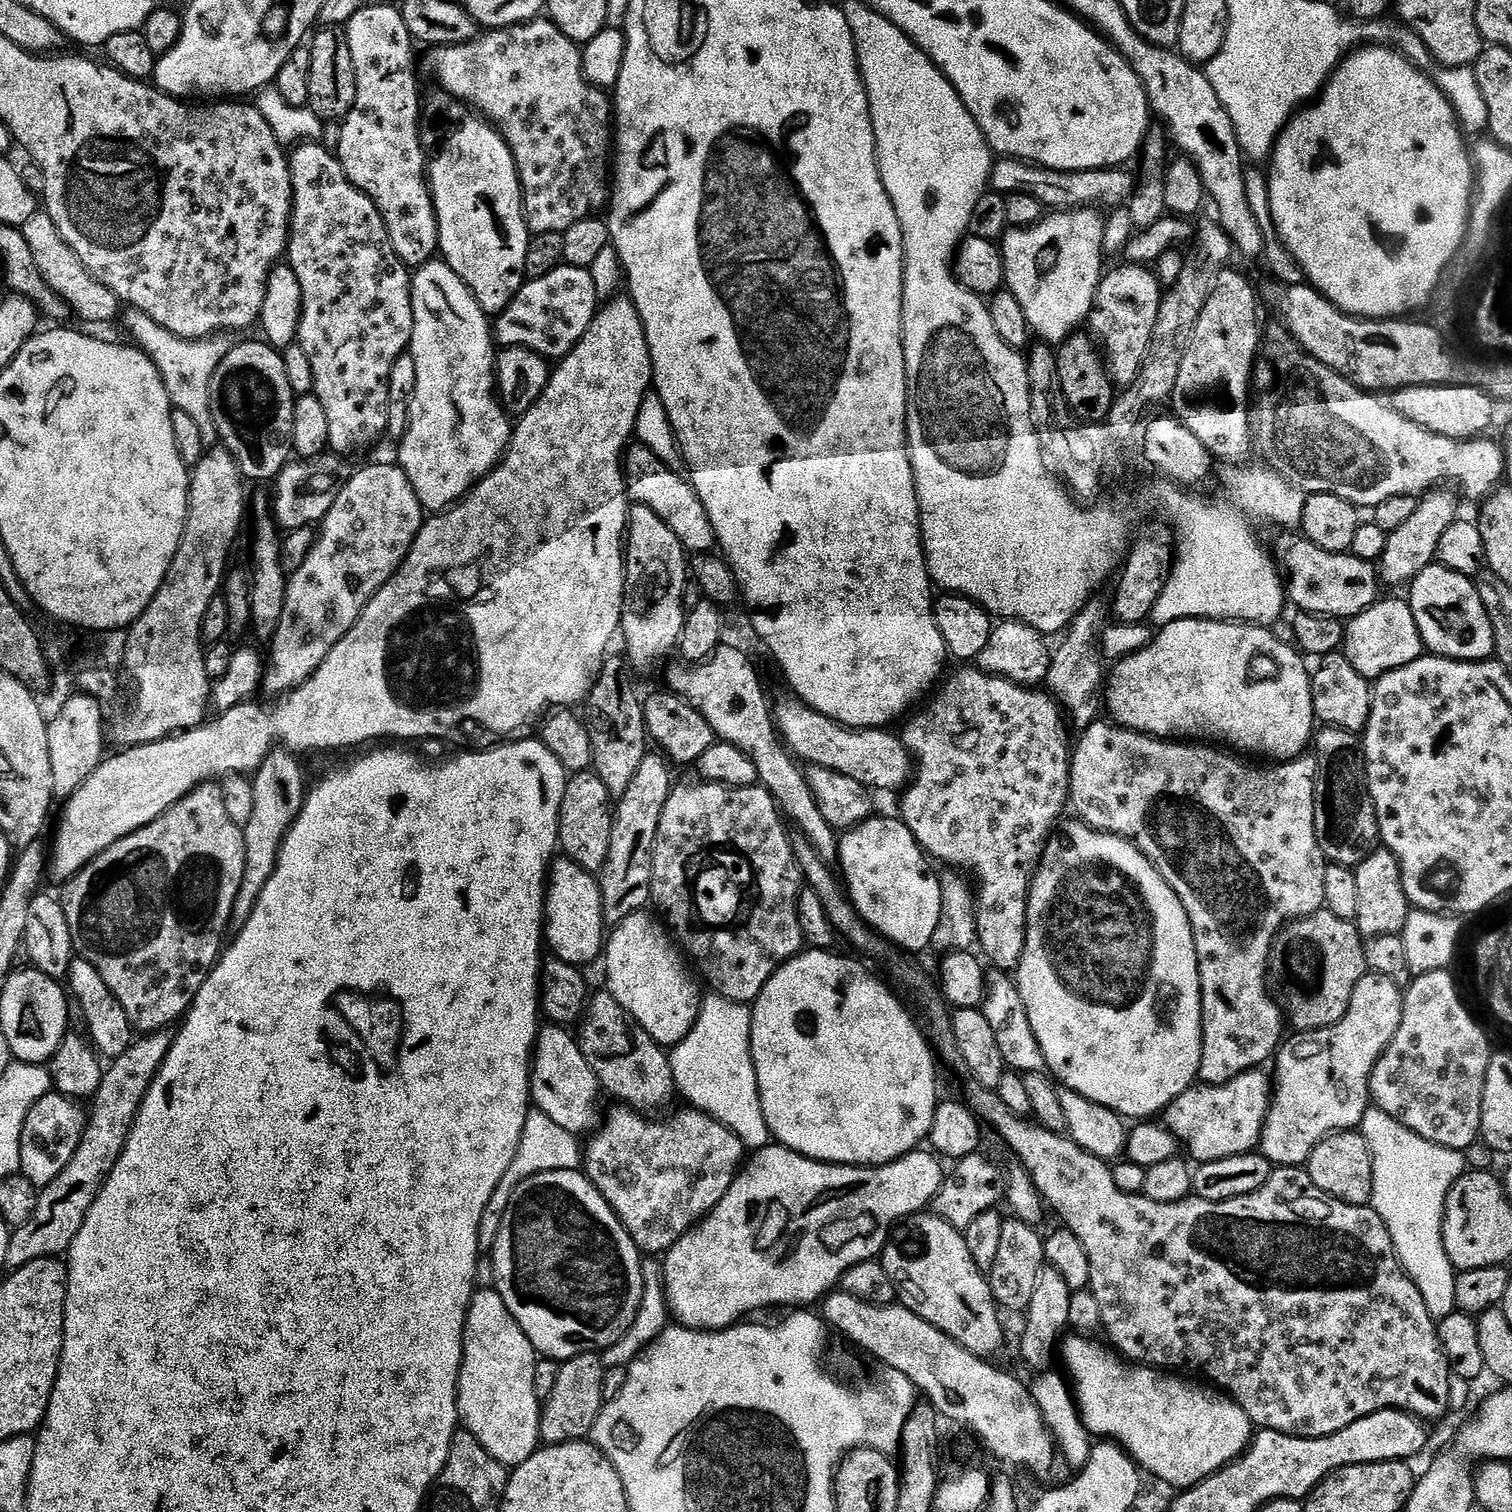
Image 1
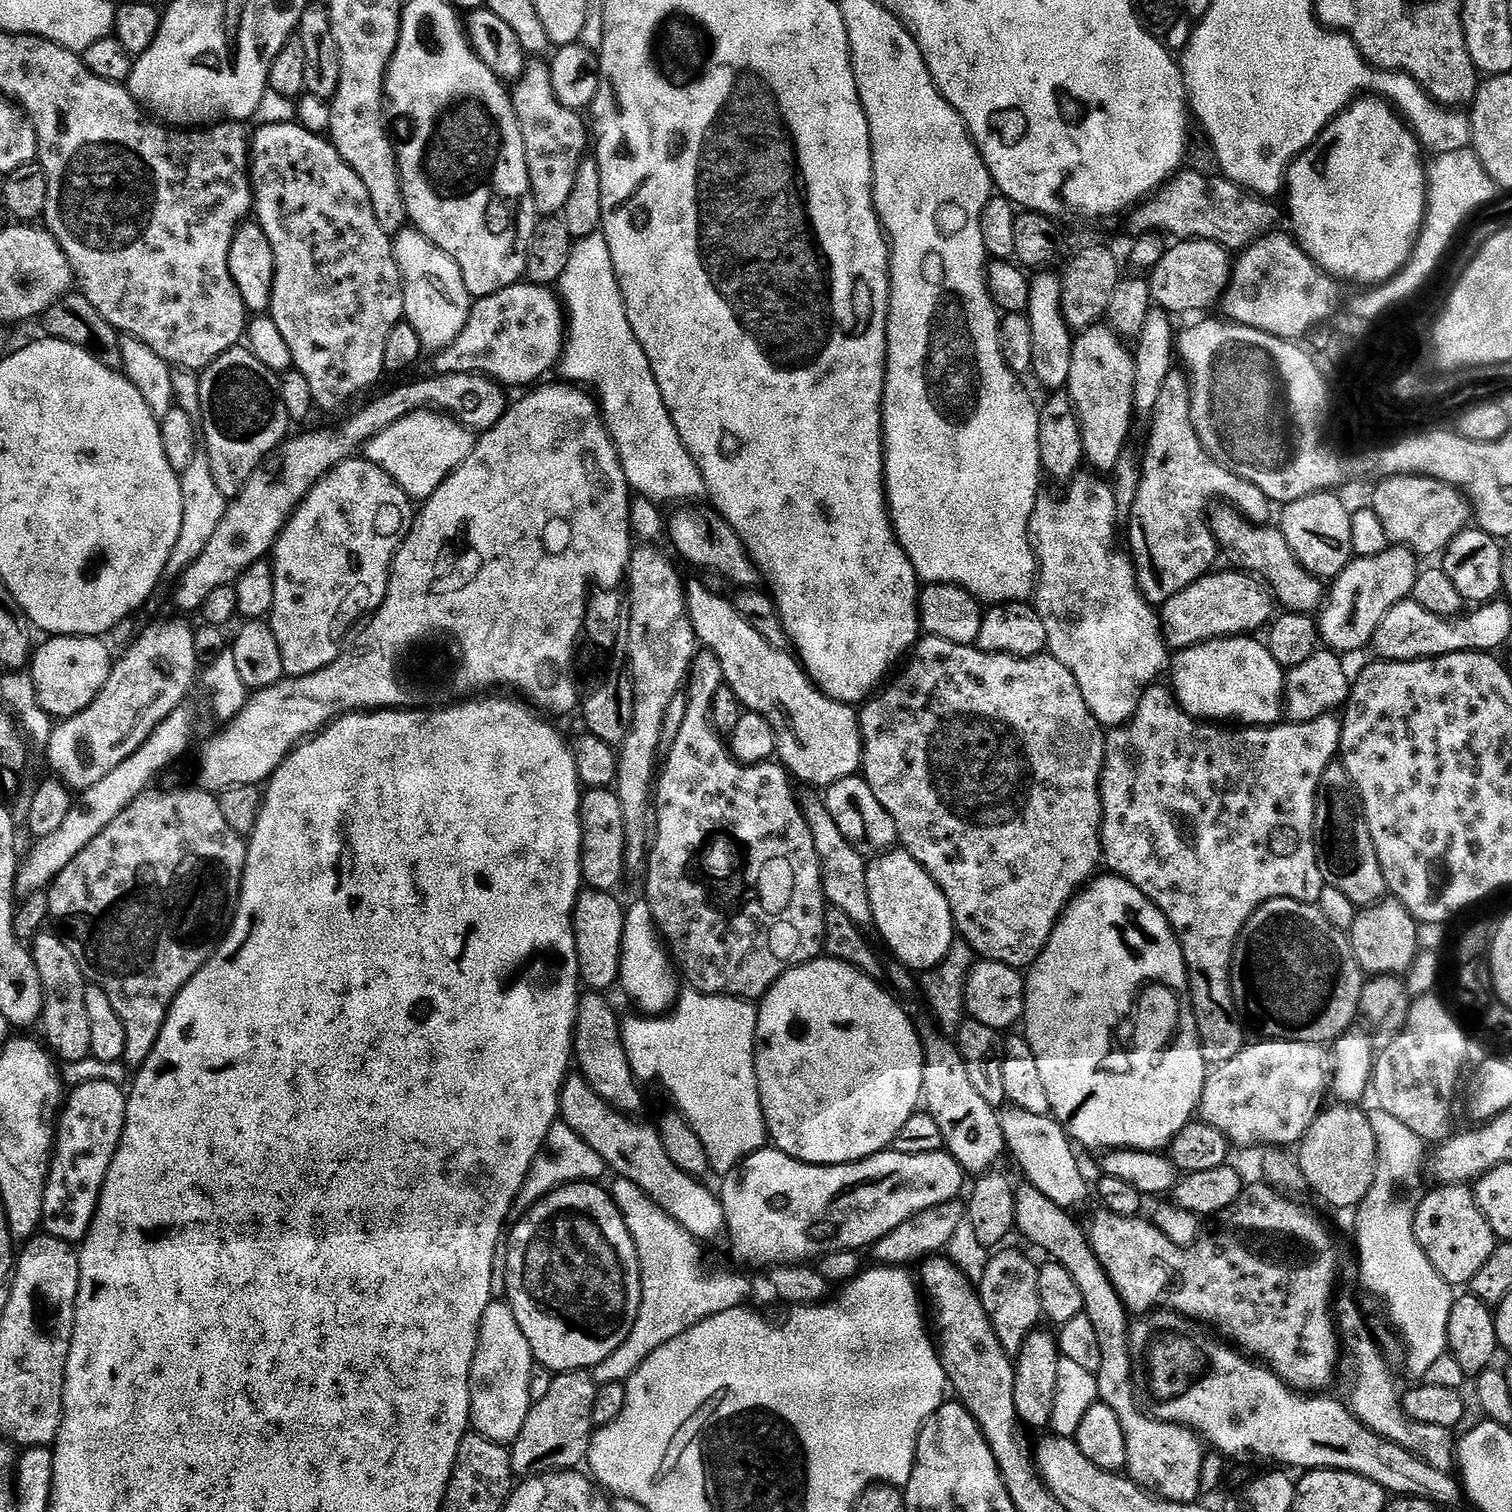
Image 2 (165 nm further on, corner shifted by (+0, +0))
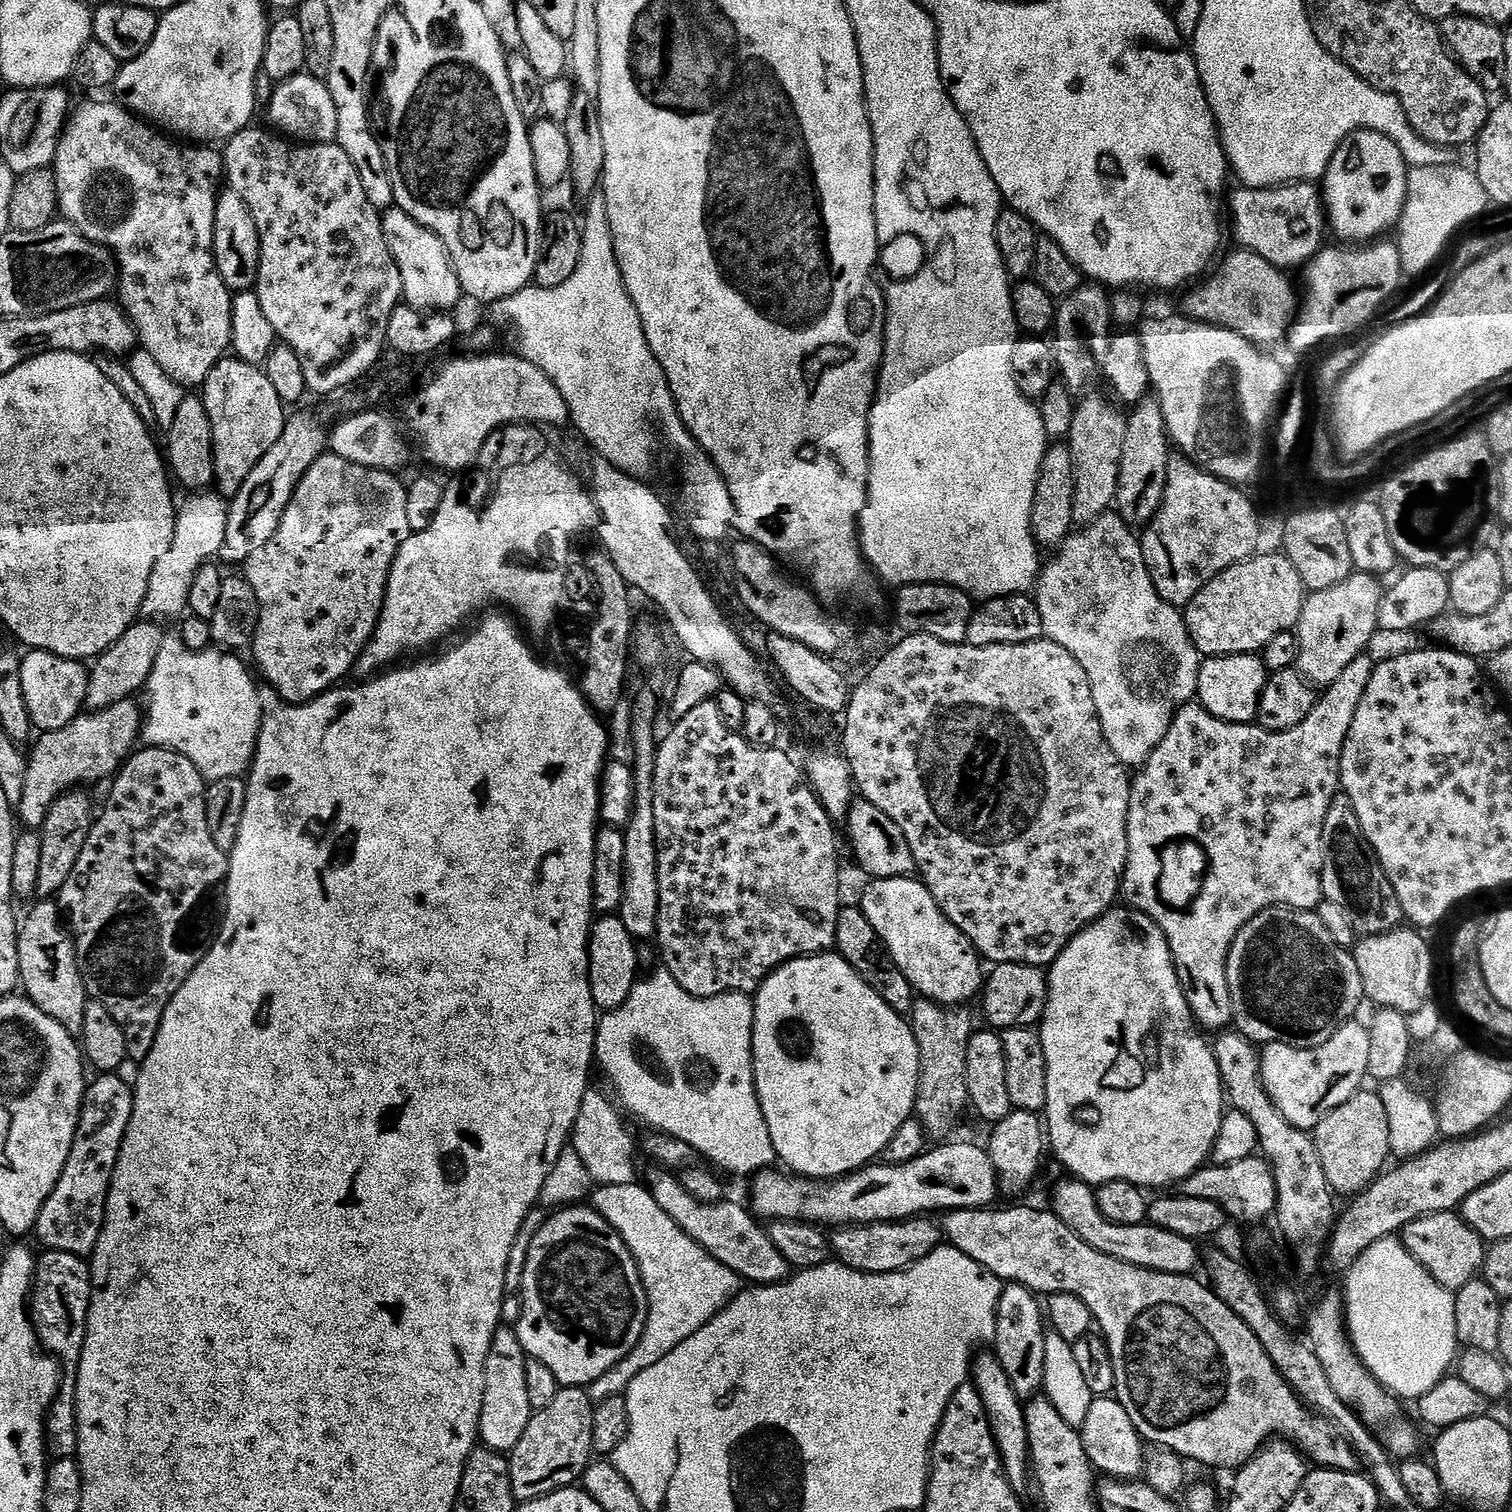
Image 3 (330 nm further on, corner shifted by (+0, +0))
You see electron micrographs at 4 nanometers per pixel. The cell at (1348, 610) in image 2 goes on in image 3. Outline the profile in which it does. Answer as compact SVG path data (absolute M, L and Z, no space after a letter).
M1356 572L1329 589L1312 592L1304 601L1300 621L1294 629L1296 634L1295 671L1313 686L1333 684L1354 662L1365 655L1371 636L1378 629L1380 613L1381 581L1365 572Z

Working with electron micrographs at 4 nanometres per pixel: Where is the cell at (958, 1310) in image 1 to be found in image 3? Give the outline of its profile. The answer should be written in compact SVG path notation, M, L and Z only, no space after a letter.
M977 1355L974 1360L974 1383L979 1392L984 1410L988 1415L988 1424L992 1427L992 1438L996 1441L996 1451L1000 1453L1004 1475L1013 1488L1023 1489L1024 1476L1029 1475L1030 1461L1028 1458L1028 1435L1026 1434L1026 1422L1024 1421L1024 1408L1017 1397L1010 1382L1006 1378L1005 1371L996 1361L995 1355Z

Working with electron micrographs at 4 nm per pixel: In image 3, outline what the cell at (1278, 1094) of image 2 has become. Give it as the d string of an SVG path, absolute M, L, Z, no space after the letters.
M1349 1022L1342 1025L1322 1046L1317 1048L1291 1048L1281 1044L1265 1044L1260 1052L1260 1081L1264 1084L1266 1094L1278 1106L1282 1118L1290 1122L1290 1126L1300 1128L1303 1132L1311 1133L1322 1122L1330 1110L1342 1106L1354 1093L1361 1091L1363 1080L1368 1076L1370 1062L1370 1038L1368 1029L1362 1023Z

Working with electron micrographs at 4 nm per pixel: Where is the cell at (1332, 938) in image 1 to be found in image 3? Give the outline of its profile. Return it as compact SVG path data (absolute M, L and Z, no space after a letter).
M1277 906L1259 912L1254 919L1246 922L1242 930L1234 938L1232 948L1228 951L1228 965L1226 966L1226 982L1230 986L1230 1002L1232 1003L1232 1018L1235 1031L1241 1032L1244 1037L1257 1046L1265 1044L1281 1044L1291 1048L1317 1048L1322 1042L1330 1039L1342 1025L1349 1023L1352 1016L1360 1008L1360 1003L1365 1003L1366 997L1362 986L1362 974L1358 974L1358 962L1355 955L1347 947L1336 944L1330 930L1322 922L1322 918L1315 911L1303 908L1285 908Z

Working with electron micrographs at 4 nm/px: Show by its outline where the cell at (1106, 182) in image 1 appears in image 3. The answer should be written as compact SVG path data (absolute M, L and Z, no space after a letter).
M1293 182L1270 188L1236 186L1232 197L1229 200L1227 197L1226 216L1232 219L1232 236L1243 251L1258 254L1281 270L1303 269L1326 244L1322 192L1312 182Z

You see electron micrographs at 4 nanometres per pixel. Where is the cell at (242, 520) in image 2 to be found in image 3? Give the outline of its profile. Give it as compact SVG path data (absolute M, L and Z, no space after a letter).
M137 622L131 624L105 652L95 657L88 673L87 707L93 712L102 711L114 706L122 700L132 698L136 691L147 685L150 674L154 670L154 662L158 658L158 650L162 646L166 632L156 622Z

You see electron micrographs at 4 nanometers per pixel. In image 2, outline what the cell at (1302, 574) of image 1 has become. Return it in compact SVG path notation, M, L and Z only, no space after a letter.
M1213 507L1210 512L1212 537L1221 549L1228 551L1233 565L1239 566L1249 574L1255 574L1270 589L1273 597L1280 600L1290 612L1315 613L1325 603L1326 588L1322 580L1312 575L1300 564L1299 558L1292 552L1279 527L1253 524L1247 516L1235 507Z

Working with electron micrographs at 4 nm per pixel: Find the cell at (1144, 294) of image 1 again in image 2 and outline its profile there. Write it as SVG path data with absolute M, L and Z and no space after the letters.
M1092 325L1074 339L1071 350L1070 378L1066 392L1076 407L1083 430L1084 455L1087 463L1102 474L1111 473L1125 453L1126 440L1136 414L1135 355L1120 344L1121 337L1109 325Z

